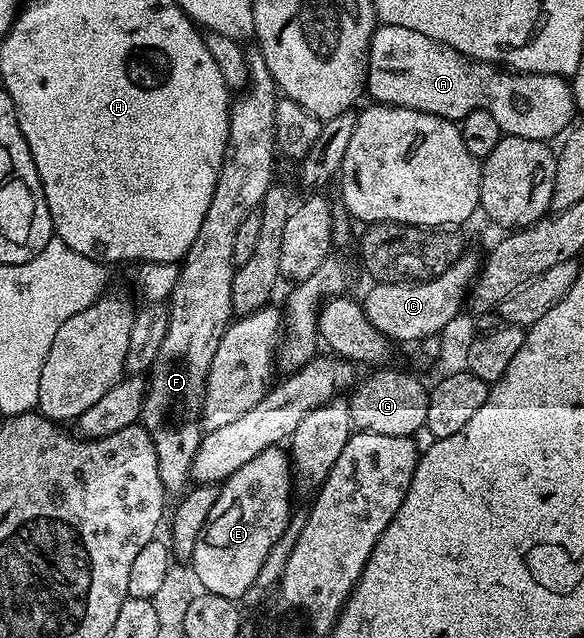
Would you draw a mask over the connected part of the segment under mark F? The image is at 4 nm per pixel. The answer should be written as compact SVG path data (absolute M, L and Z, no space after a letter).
M258 52L248 57L248 85L231 99L228 112L228 147L224 153L224 163L218 176L218 184L214 188L214 196L210 200L210 208L206 208L206 220L202 220L202 228L198 228L198 237L190 244L188 255L179 263L180 275L178 284L174 284L172 297L167 299L169 328L163 337L162 346L154 360L150 373L146 378L144 403L140 409L139 425L154 440L154 452L158 454L158 476L162 476L162 484L169 495L180 496L189 489L194 464L194 452L202 437L200 409L204 403L206 380L210 376L210 364L214 364L214 352L218 352L218 344L233 321L232 312L232 277L236 266L232 263L234 256L234 235L238 233L238 224L250 212L259 207L262 196L274 185L272 173L276 170L276 129L274 128L274 108L278 97L276 81L270 76L270 68L266 68L266 60Z

